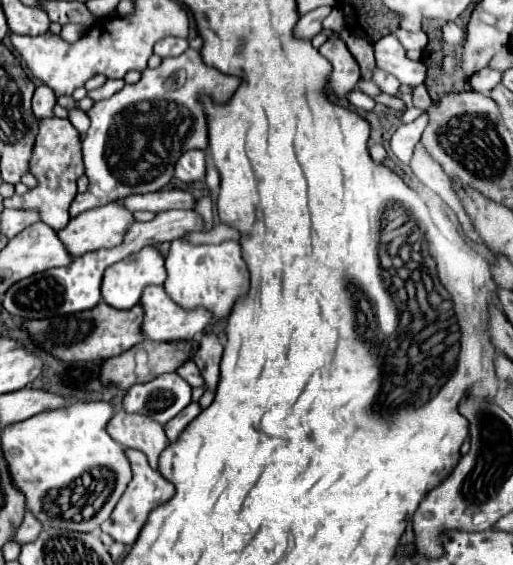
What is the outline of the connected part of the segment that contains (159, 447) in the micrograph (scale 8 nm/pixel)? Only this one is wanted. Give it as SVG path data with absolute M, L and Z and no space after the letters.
M123 408L115 410L115 416L107 422L107 434L125 448L141 450L147 456L151 468L157 468L159 454L169 444L159 422L143 414L129 414Z

